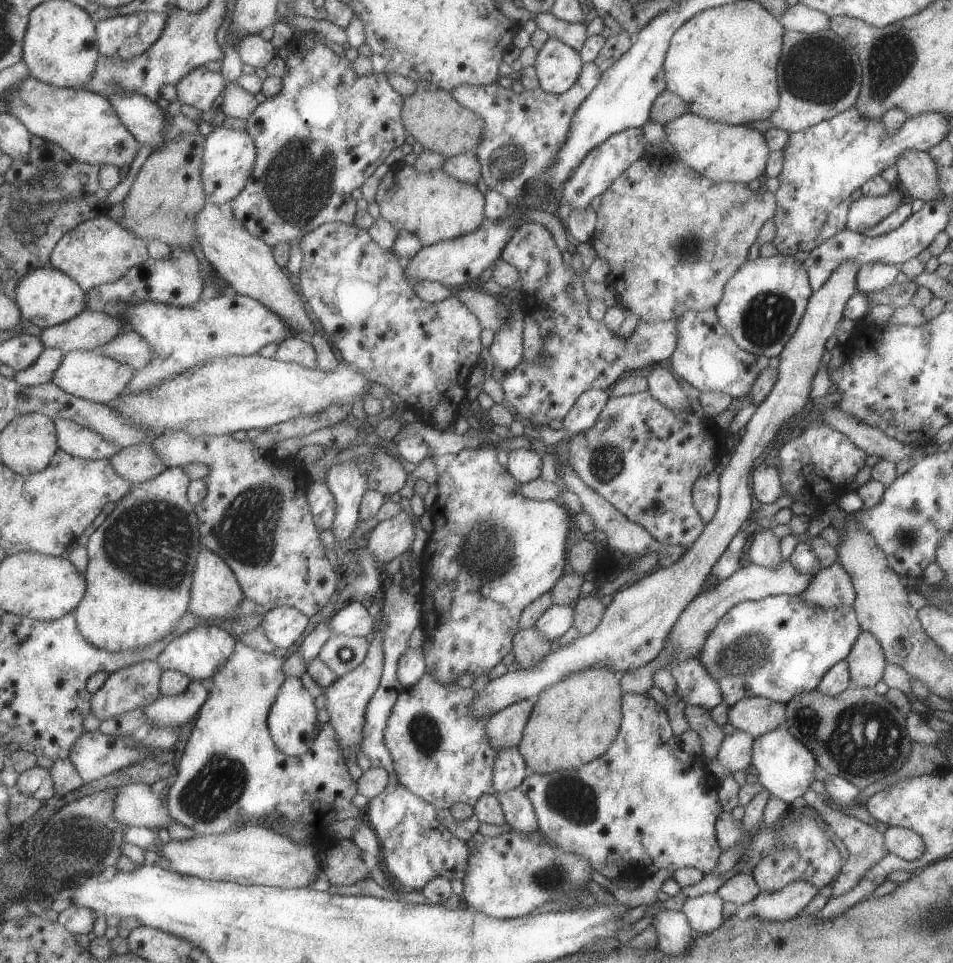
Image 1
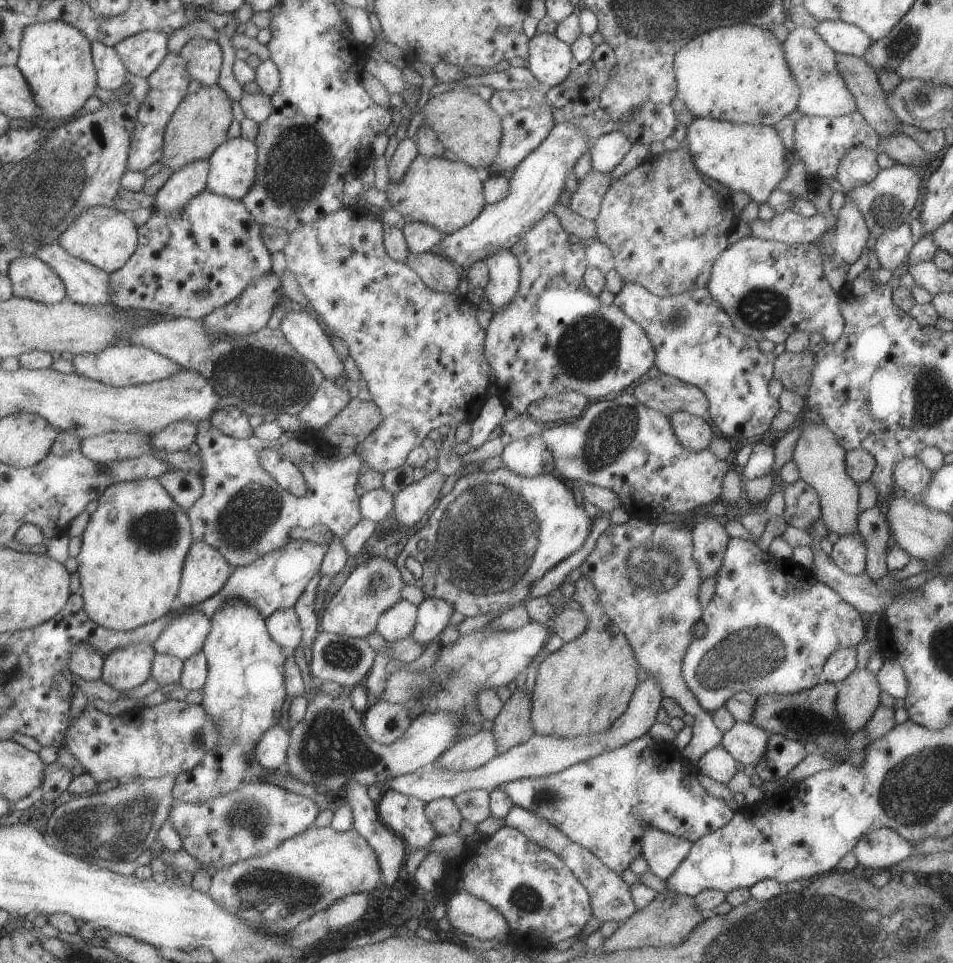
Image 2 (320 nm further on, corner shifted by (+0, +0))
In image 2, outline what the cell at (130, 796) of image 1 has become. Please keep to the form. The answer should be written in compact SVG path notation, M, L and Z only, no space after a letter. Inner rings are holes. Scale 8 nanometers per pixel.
M269 782L243 783L237 790L204 803L181 801L171 809L169 820L183 839L184 849L212 874L242 860L274 851L291 837L314 828L322 808L308 796Z

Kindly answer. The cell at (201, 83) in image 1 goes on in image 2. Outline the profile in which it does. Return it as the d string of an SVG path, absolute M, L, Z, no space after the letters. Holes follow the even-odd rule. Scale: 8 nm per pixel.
M193 37L182 47L181 54L187 61L191 78L208 87L219 82L223 68L223 50L219 42Z

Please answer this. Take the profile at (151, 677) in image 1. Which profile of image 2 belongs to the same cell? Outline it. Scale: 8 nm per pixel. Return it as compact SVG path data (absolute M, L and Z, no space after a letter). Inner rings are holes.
M132 644L106 656L102 679L122 693L153 678L153 663L158 655L152 644Z

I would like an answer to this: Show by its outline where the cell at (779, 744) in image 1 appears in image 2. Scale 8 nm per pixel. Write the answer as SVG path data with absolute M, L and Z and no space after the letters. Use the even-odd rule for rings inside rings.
M753 722L734 723L722 732L721 745L731 756L741 764L754 764L766 751L768 734Z

